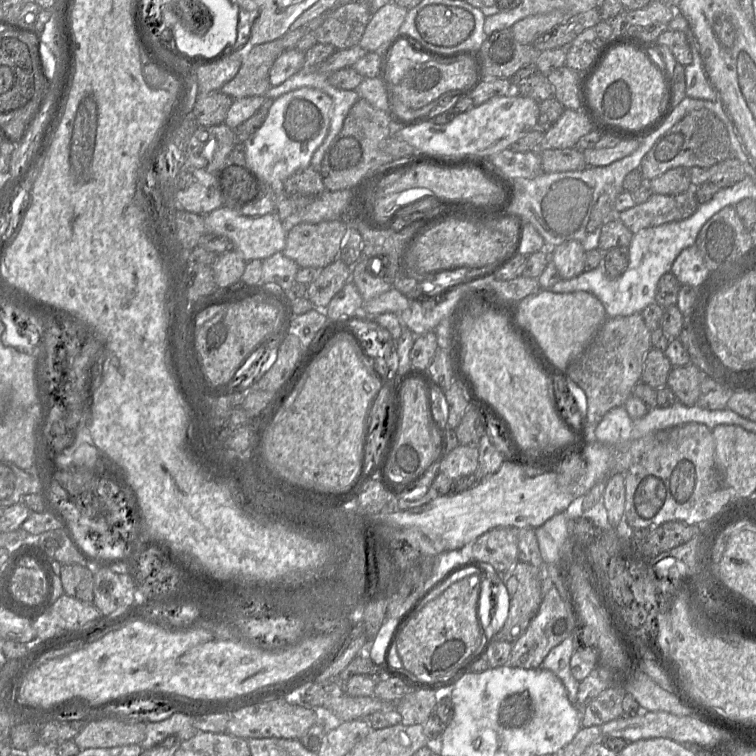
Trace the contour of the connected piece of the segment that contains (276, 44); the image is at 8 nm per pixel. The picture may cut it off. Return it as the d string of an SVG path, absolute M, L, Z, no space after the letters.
M282 38L252 47L238 73L223 85L221 91L233 99L266 95L271 87L270 70L284 50Z

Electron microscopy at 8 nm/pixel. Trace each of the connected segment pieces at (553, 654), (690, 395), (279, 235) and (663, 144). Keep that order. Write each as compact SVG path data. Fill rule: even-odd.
M570 635L549 651L540 667L556 674L566 688L569 701L573 705L578 705L577 694L580 682L570 671L570 659L573 652L574 638Z
M692 363L673 367L667 377L667 386L676 396L677 401L686 406L696 405L700 391L700 370Z
M222 206L204 216L206 233L227 237L246 262L264 260L277 252L282 252L286 246L287 227L275 213L263 216L245 216L239 212Z
M693 110L663 133L642 158L639 169L643 180L652 180L666 171L684 167L709 169L713 165L733 157L729 134L724 123L710 110Z

